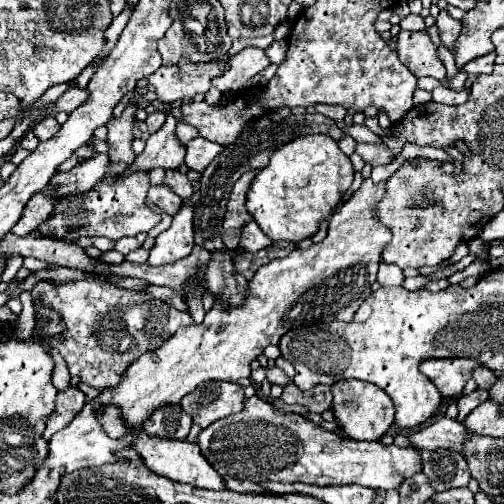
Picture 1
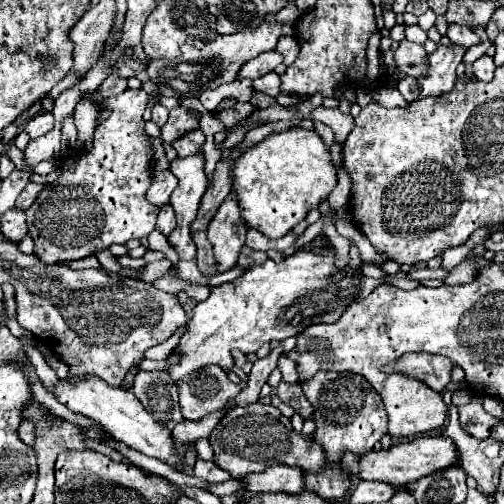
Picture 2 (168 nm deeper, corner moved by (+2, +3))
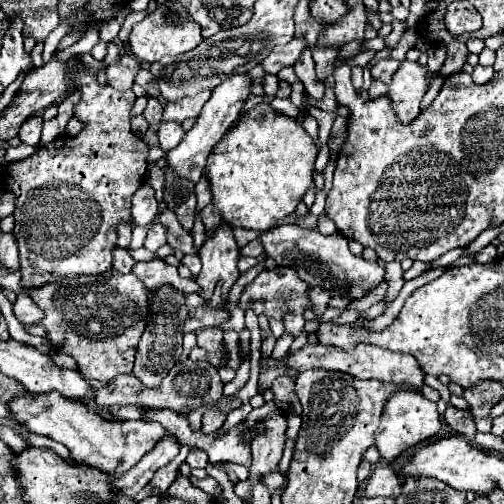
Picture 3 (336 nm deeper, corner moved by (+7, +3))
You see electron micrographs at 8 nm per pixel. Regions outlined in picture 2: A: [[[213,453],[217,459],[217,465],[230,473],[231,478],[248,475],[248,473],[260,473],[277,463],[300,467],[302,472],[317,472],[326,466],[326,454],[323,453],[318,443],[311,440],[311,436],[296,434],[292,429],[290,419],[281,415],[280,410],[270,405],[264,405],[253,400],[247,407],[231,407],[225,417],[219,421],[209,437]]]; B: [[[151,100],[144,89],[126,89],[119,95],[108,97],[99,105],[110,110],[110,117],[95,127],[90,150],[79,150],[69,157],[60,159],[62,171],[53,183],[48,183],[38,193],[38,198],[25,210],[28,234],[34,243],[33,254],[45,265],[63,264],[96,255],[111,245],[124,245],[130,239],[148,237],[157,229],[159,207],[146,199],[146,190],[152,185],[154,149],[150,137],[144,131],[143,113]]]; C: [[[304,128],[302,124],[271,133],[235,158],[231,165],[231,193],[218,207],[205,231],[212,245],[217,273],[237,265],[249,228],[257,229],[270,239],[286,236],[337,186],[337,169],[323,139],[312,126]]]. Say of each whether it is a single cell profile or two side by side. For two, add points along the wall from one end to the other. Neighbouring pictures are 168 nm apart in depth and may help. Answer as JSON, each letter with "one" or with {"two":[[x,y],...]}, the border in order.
{"A":"one","B":"one","C":{"two":[[231,192],[235,194],[239,215],[249,227]]}}

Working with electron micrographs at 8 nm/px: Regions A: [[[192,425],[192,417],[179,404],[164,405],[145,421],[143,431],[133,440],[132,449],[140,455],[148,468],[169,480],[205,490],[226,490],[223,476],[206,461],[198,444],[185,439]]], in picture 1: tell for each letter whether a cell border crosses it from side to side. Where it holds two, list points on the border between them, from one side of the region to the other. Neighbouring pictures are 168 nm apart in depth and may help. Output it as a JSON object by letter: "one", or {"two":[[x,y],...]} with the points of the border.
{"A":{"two":[[143,431],[156,437],[185,439]]}}

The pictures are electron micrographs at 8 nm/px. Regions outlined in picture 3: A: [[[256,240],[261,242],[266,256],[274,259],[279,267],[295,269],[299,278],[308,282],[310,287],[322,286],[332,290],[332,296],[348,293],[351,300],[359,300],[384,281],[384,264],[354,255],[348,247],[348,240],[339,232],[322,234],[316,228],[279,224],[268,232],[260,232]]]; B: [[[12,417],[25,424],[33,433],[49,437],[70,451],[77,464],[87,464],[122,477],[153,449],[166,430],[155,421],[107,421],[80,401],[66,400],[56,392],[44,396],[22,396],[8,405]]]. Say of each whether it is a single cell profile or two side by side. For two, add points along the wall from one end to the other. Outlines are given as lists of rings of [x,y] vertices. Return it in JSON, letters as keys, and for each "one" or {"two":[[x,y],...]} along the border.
{"A":"one","B":"one"}

